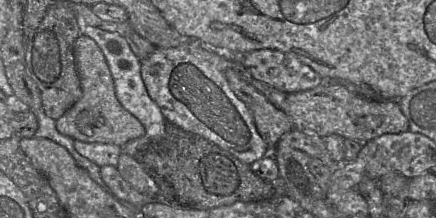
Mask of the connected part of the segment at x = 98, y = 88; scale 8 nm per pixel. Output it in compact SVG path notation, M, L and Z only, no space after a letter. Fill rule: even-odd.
M82 34L74 43L74 55L82 95L63 116L55 121L57 131L74 141L114 144L120 147L128 141L144 136L143 125L117 100L111 71L98 44L92 38Z

